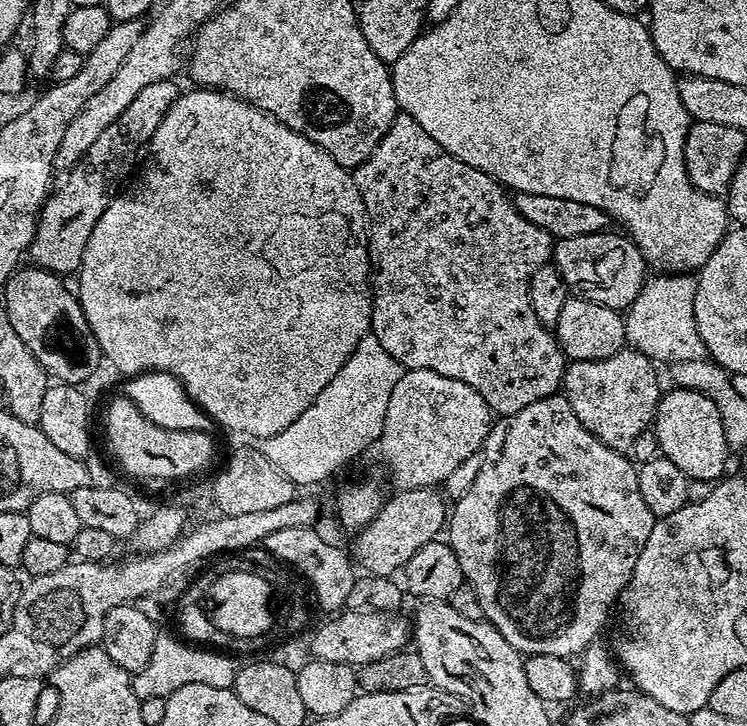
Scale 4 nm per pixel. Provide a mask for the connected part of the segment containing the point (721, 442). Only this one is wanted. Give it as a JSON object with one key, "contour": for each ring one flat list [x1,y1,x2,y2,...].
{"contour":[[673,387,672,392,665,391,660,397,660,405,656,407,656,419,654,431,658,438,660,456,669,460,686,474,689,480,706,480,716,482,725,475,724,467,728,464,728,452,730,453,730,437,722,430,722,422,718,418,718,410,706,394,695,392,689,388]]}

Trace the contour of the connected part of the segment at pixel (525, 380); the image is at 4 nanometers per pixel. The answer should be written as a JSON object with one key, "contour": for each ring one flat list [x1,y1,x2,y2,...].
{"contour":[[398,114,394,118,390,130,382,134,370,158,366,158,366,162,362,162,354,169,352,177,358,186,358,194,362,194,364,215,368,226,368,266,372,297,370,332,378,338,378,342,382,342,386,354,390,354,390,358,397,360,405,369,434,370,434,374,442,374,446,378,466,382,466,386,482,394,486,406,491,408,497,417,518,414,518,410,526,410,530,402,538,402,547,396,557,395,564,383,566,357,555,335,533,318,528,305,530,277,534,274,534,270,538,270,552,259,554,247,552,236,546,234,546,230,538,230,534,222,526,222,526,218,518,214,503,184,482,174,482,170,474,170,474,166,466,166,466,162,454,158,454,154,442,150,442,146,438,146,438,142,434,142,434,138,430,138,430,134,426,134,426,130,422,130,422,126,414,122,414,118,403,114]]}

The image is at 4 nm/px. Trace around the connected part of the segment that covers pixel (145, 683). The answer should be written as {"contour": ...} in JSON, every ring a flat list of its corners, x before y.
{"contour":[[157,635,153,653,150,654,149,661,146,662,143,669,132,676,132,689,141,702,148,702,151,696,166,698,174,690,178,690,182,686,190,686,191,684,209,684,210,686,218,686,219,688,229,687,230,669,233,667,231,658,228,656,219,656,219,654,216,653,219,651,205,650,203,647,197,646,187,639,185,640,186,641,179,640,176,636]]}

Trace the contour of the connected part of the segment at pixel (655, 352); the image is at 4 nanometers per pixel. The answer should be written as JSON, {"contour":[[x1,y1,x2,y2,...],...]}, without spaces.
{"contour":[[656,274,645,279,638,298,626,310,624,339,627,347,635,348,645,358,657,365,671,366,678,362,694,362,708,356,698,334,698,322,694,318,694,294,696,276,692,274]]}

